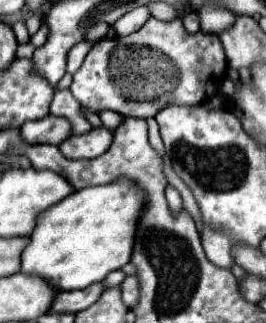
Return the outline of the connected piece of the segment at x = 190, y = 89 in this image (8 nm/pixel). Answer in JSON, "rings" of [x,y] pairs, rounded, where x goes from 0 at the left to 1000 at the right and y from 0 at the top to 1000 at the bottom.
{"rings":[[[560,56],[485,111],[372,124],[274,229],[267,291],[357,353],[425,341],[455,359],[568,365],[635,322],[748,328],[786,316],[823,285],[846,217],[853,180],[816,105],[711,105],[680,56],[643,68]]]}

